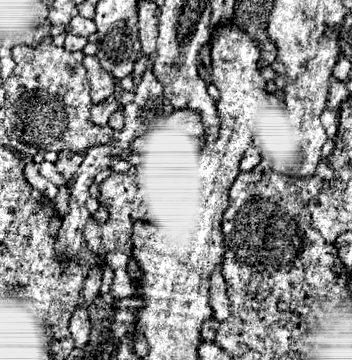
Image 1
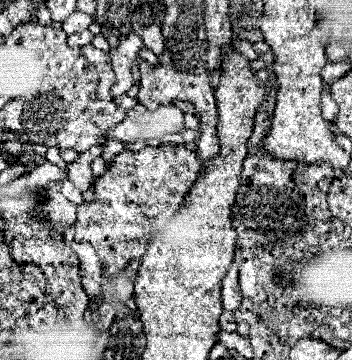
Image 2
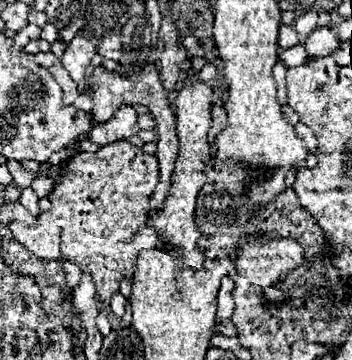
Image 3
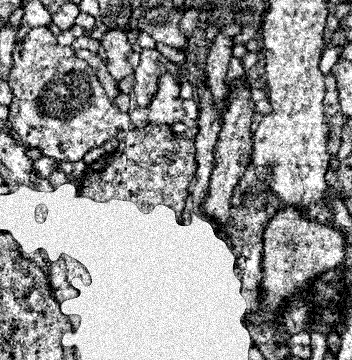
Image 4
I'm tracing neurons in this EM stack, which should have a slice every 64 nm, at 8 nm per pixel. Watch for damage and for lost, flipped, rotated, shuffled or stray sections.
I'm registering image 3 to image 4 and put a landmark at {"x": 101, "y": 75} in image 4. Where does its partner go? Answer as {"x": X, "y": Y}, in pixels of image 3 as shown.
{"x": 59, "y": 72}

